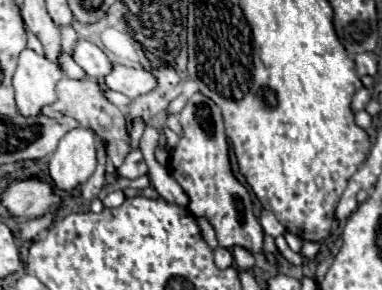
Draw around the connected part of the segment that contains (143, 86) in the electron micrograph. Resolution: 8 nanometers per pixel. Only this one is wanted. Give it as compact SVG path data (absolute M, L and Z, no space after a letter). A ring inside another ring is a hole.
M120 64L114 66L114 70L104 78L104 82L106 82L106 86L110 90L122 92L122 94L126 94L130 98L138 98L142 94L148 94L158 84L158 80L154 78L152 72L126 68L126 66L120 66Z

